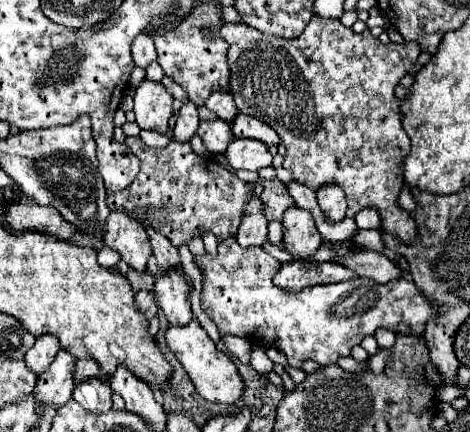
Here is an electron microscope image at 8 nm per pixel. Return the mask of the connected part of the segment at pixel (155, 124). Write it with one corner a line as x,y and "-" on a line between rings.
144,78
134,90
134,114
140,128
166,132
168,120
172,116
172,96
162,82
152,82

